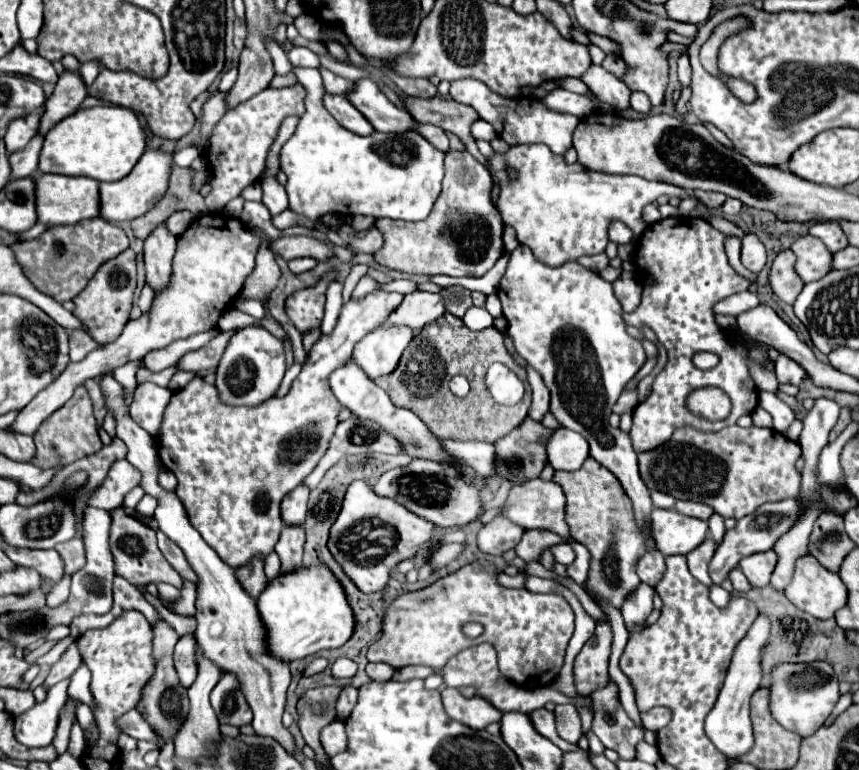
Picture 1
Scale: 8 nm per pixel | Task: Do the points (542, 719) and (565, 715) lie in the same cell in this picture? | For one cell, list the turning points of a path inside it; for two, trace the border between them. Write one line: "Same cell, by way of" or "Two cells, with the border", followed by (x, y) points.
Two cells, with the border (553, 712), (555, 716), (556, 730), (558, 736), (560, 736), (560, 738), (562, 740), (565, 740), (566, 742), (572, 743), (574, 745), (577, 744)

